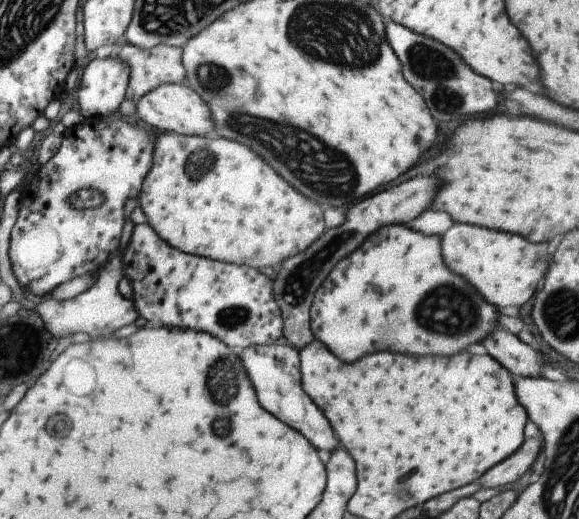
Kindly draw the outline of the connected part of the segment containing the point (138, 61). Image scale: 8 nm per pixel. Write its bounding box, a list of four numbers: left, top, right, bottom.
[116,43,186,103]

